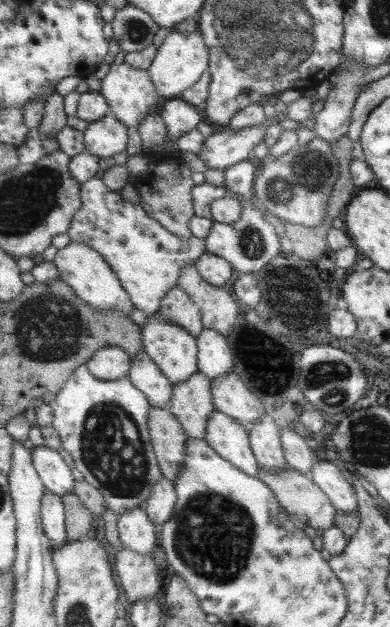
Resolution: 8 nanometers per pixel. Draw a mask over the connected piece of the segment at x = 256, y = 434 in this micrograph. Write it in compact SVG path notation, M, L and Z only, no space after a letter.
M269 414L261 415L249 431L250 442L259 464L270 473L280 473L286 464L278 438L279 429Z

